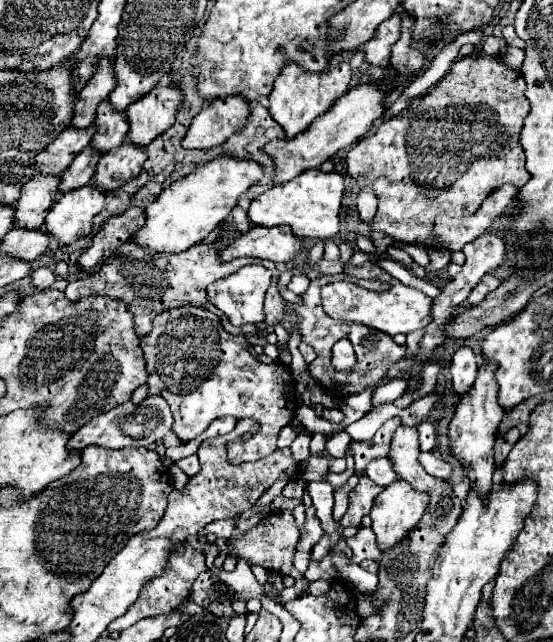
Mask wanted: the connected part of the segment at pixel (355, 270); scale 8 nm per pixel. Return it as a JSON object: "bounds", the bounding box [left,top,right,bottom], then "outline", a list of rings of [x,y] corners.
{"bounds":[322,262,432,336],"outline":[[[364,262],[362,266],[348,266],[346,274],[358,276],[358,278],[378,278],[390,282],[390,290],[386,292],[370,292],[366,288],[360,288],[358,284],[352,284],[348,280],[336,280],[326,286],[322,286],[322,306],[328,316],[342,320],[342,322],[356,322],[356,324],[366,324],[370,328],[378,328],[390,336],[400,334],[410,334],[414,330],[426,328],[430,324],[430,304],[432,298],[422,294],[420,290],[406,288],[400,280],[392,278],[388,272],[384,272],[380,266],[374,262]]]}

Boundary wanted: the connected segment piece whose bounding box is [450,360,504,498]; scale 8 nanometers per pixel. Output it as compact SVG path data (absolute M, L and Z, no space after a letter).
M484 360L472 388L460 396L456 414L450 422L450 450L468 466L468 478L472 482L472 488L476 488L482 498L486 498L492 488L492 472L496 468L494 440L502 416L504 408L498 408L498 384L494 380L494 364Z

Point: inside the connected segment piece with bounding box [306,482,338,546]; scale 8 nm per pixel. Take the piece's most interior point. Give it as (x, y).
(322, 494)

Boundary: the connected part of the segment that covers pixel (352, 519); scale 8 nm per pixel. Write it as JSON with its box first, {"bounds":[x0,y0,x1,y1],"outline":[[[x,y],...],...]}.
{"bounds":[342,476,382,526],"outline":[[[362,476],[358,486],[350,492],[350,506],[348,512],[342,516],[342,526],[360,526],[360,520],[364,514],[370,512],[374,498],[382,492],[382,486],[376,486],[374,482],[370,482],[368,476]]]}

